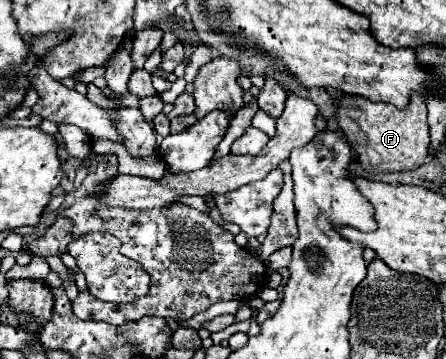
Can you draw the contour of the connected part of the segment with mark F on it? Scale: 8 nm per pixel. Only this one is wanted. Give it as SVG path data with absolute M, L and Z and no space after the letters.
M338 94L334 98L334 114L352 150L358 154L358 160L370 174L410 170L426 162L430 138L428 138L424 96L412 94L408 106L404 110L398 110L396 106L370 102L362 96Z

